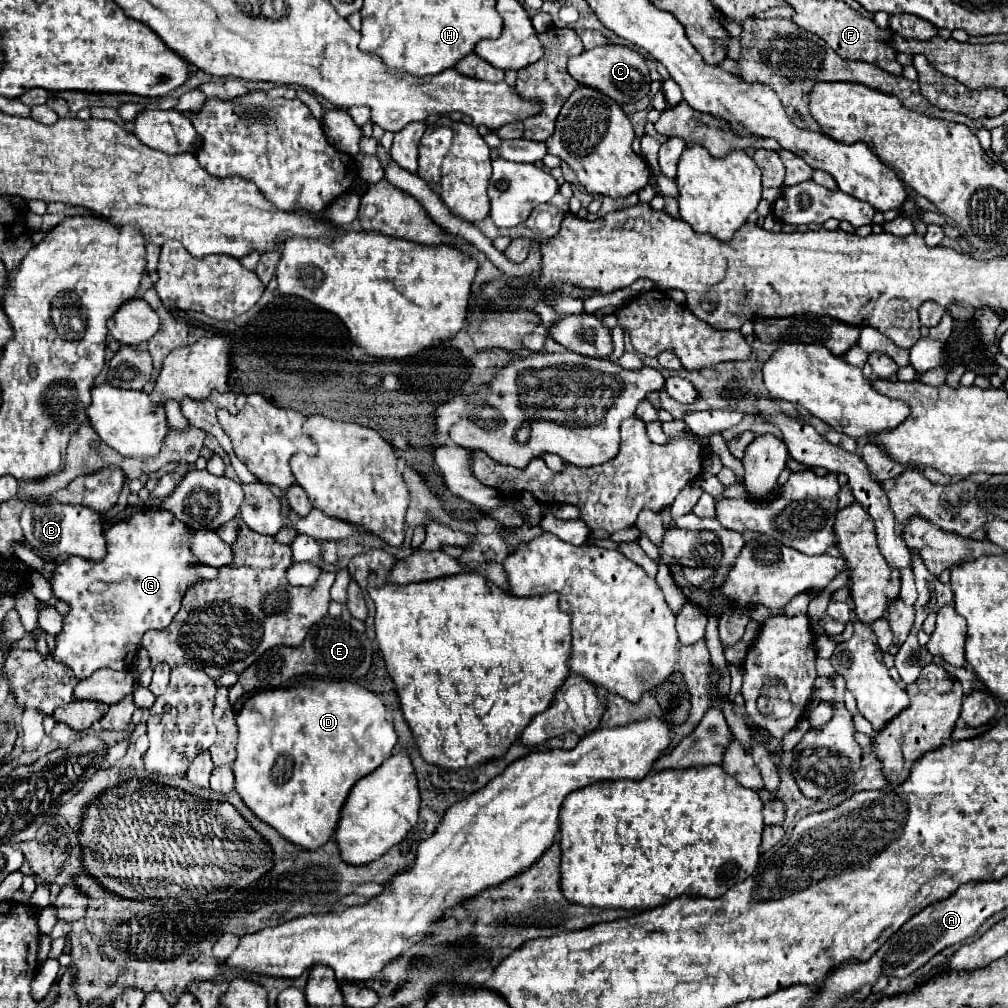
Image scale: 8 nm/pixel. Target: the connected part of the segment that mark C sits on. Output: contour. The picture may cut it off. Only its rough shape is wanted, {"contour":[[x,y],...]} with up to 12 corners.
{"contour":[[606,44],[568,60],[580,86],[618,104],[650,94],[646,60]]}

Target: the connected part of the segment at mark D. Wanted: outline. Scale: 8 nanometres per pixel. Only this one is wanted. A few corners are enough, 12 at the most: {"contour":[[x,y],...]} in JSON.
{"contour":[[354,682],[256,692],[236,792],[286,840],[326,844],[394,750]]}

